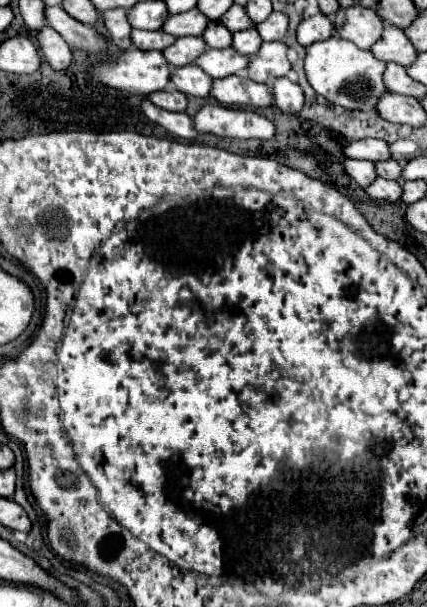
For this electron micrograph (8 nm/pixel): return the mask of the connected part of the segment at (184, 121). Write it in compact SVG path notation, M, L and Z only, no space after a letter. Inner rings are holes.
M145 99L145 101L141 103L141 109L143 109L143 113L145 113L151 121L159 123L161 127L165 127L169 133L173 133L173 135L177 135L177 137L195 139L195 137L201 135L199 131L195 131L193 119L191 119L185 111L183 111L183 113L165 111L165 109L159 109L159 107L151 105L149 99Z

